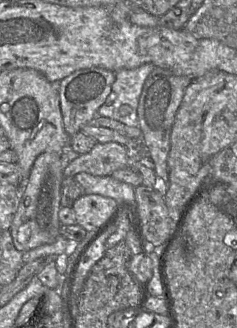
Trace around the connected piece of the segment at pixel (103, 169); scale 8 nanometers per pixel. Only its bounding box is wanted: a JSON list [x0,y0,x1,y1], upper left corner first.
[64,142,154,177]

